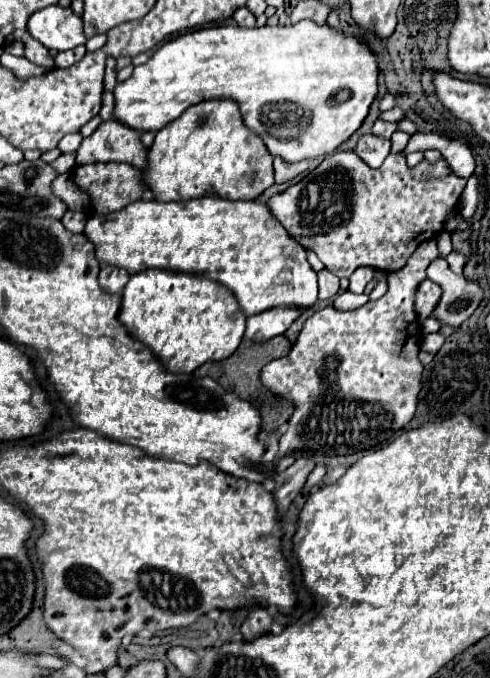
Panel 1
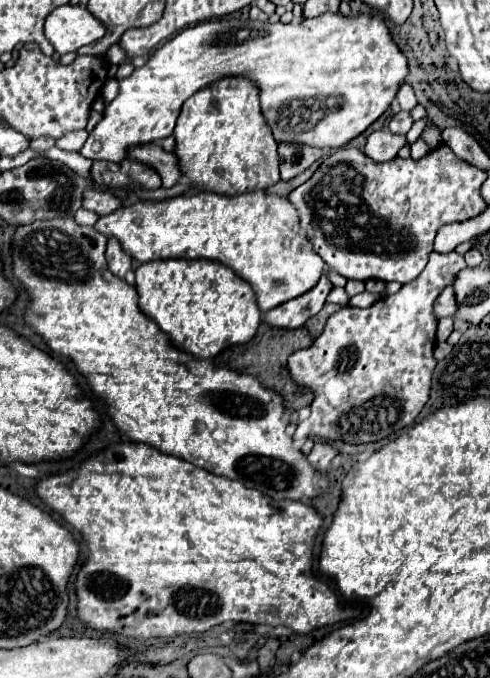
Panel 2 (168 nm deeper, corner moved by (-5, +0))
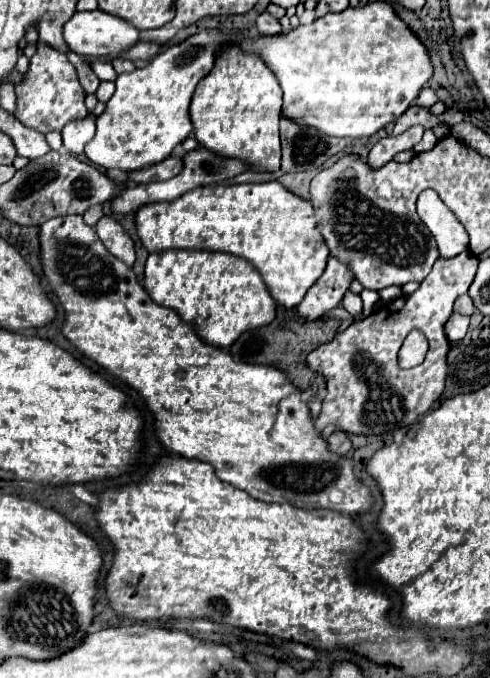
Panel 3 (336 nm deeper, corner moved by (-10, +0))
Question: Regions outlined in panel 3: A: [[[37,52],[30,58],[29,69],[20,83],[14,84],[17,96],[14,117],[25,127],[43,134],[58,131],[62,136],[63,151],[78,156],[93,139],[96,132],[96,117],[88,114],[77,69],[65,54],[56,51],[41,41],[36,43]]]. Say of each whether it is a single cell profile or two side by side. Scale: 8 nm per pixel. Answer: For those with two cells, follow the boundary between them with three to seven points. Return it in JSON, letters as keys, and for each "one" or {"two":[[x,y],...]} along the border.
{"A":{"two":[[88,114],[85,118],[70,120],[59,131]]}}

